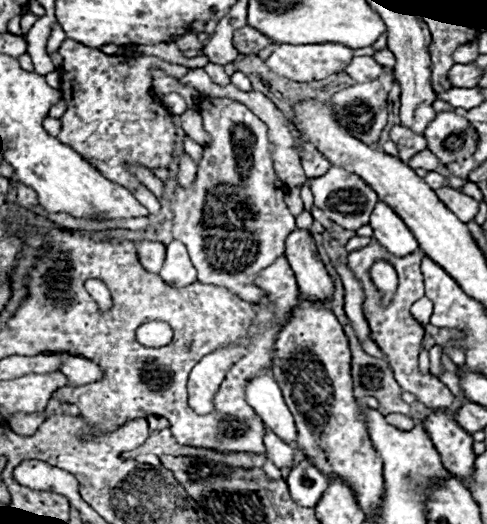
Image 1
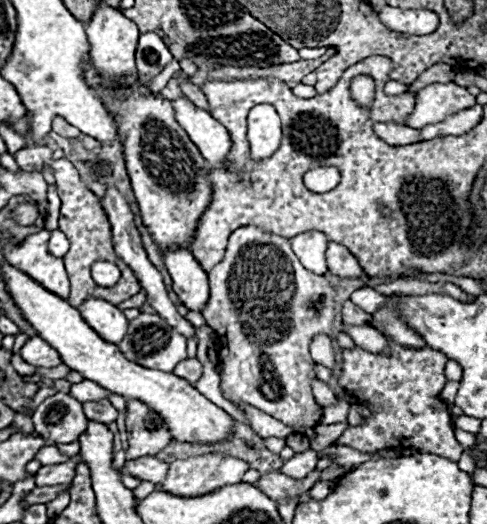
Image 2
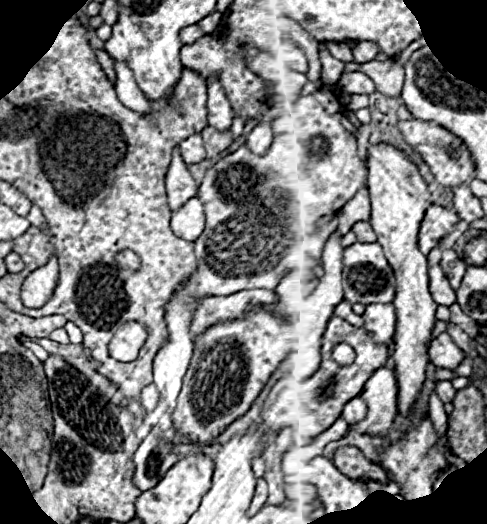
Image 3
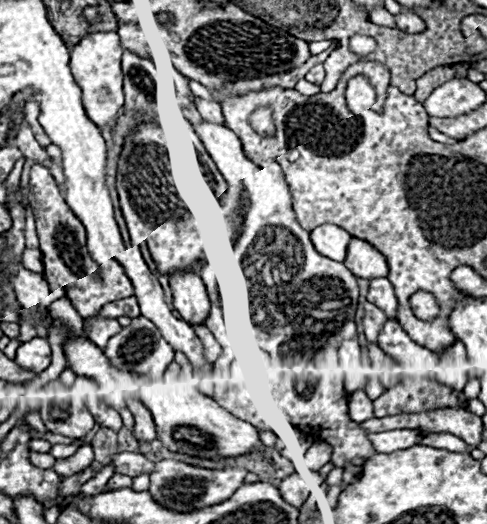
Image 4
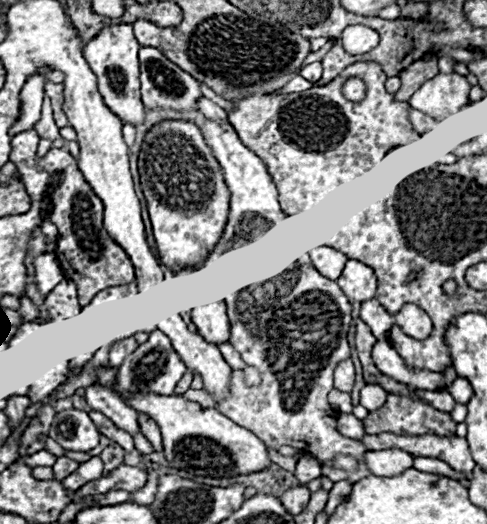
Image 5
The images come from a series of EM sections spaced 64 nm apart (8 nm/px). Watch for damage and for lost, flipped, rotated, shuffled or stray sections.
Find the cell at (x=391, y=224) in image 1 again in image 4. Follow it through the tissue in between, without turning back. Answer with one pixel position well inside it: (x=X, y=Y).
(x=100, y=330)

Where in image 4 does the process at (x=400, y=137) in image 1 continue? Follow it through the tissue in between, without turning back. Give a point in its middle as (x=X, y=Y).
(x=109, y=418)

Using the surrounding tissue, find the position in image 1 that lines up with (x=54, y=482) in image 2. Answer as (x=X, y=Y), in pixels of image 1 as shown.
(x=464, y=74)

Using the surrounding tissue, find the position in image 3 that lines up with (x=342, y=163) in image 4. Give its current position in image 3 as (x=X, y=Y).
(x=118, y=260)

